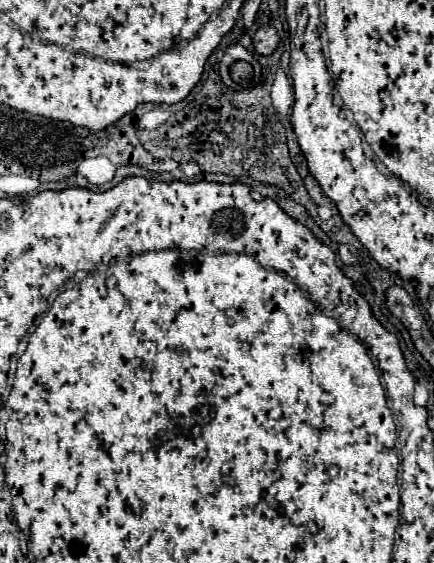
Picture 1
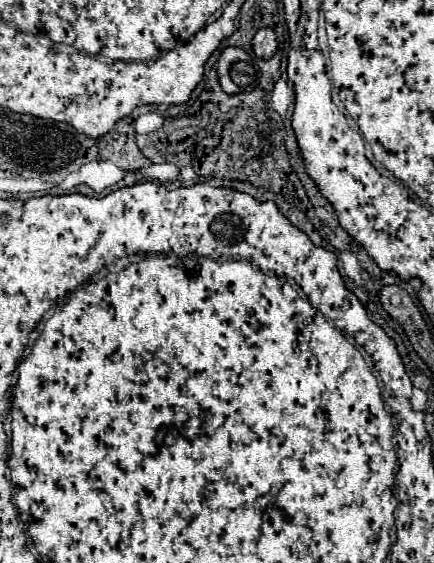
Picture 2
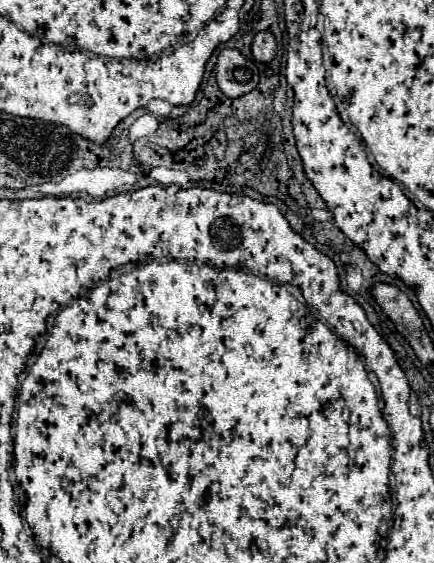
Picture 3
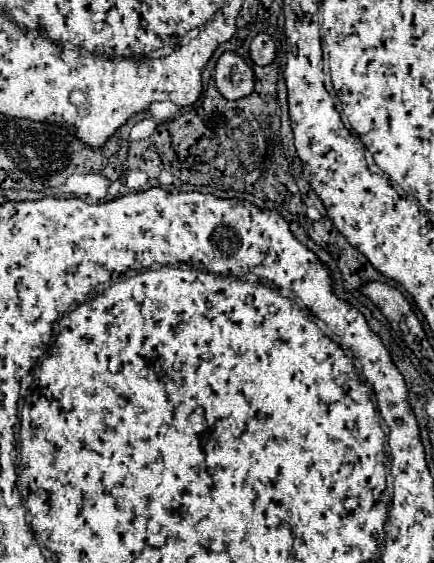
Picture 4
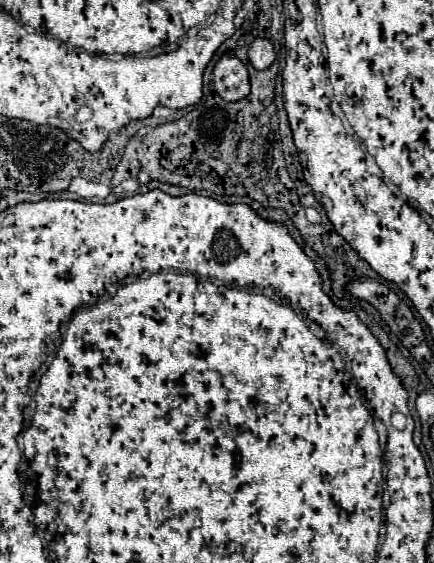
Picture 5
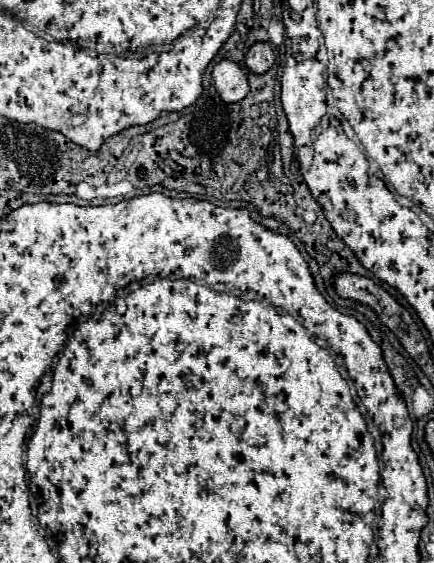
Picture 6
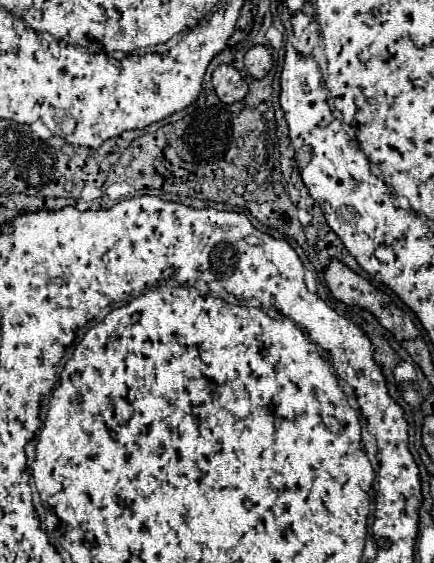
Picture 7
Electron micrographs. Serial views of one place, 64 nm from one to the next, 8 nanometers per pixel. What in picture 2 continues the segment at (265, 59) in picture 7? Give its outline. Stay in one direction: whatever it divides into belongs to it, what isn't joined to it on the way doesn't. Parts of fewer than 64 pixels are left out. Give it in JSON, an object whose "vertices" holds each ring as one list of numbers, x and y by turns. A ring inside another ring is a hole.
{"vertices":[[260,28,252,40,252,48,254,48,254,54,258,58,272,58,272,54,276,52,278,48,278,42,276,42,276,34,272,28]]}

